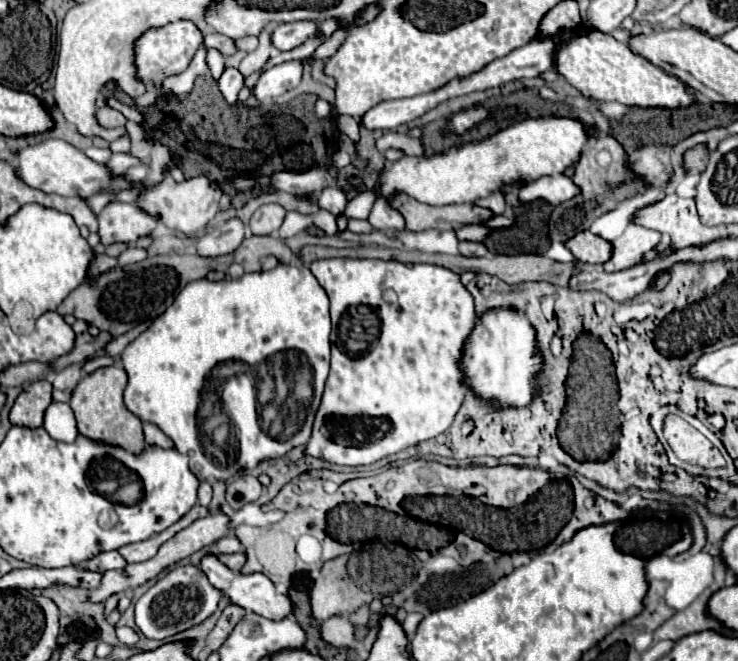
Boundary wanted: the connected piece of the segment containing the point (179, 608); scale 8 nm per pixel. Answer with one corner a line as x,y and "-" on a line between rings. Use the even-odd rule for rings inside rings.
179,566
171,570
167,576
155,582
135,604
135,624
143,632
145,638
165,640
167,636
175,636
183,630
189,630
209,618
221,600
221,592
213,588
197,566

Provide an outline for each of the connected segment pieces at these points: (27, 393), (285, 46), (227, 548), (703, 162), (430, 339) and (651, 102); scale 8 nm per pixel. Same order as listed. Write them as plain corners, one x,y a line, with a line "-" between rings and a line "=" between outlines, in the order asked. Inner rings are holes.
37,380
29,384
15,400
9,420
15,426
37,428
43,424
43,412
51,402
51,384
47,380
=
291,22
291,24
277,24
271,32
271,44
277,50
293,50
303,44
309,36
317,32
315,22
=
225,536
225,538
221,538
221,540
215,544
215,550
217,550
219,554
235,554
235,552
241,552
243,546
241,546
241,542
239,542
235,536
=
693,148
693,150
689,150
687,154
685,154
685,166
687,166
687,170
691,172
691,174
699,174
699,172
703,172
705,170
705,166
707,166
707,150
705,148
=
353,258
315,260
311,264
311,272
331,300
331,322
335,334
331,372
321,406
315,414
311,440
307,442
303,454
339,466
365,466
443,434
451,426
467,394
463,374
459,372
459,356
463,340
469,336
475,320
473,296
461,284
459,276
433,264
409,266
395,260
-
347,322
361,322
363,326
365,322
369,324
363,354
351,356
341,348
339,342
343,342
341,334
347,330
=
589,32
587,36
571,38
563,48
557,50
555,68
577,90
581,90
585,98
615,100
625,106
641,108
663,106
669,110
675,110
675,106
691,106
691,102
697,102
697,96
687,92
687,84
683,80
663,72
643,56
633,54
627,44
601,32

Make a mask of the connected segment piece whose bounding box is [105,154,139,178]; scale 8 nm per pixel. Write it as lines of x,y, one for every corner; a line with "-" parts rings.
113,154
111,160
105,162
105,166
107,166
107,170
111,170
111,178
115,178
115,176
123,174
129,166
133,166
133,164
137,164
137,162
139,162
139,160
133,158
133,156
129,156
129,154

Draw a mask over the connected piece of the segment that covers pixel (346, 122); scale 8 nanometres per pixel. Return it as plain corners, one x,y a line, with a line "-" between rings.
339,116
339,118
337,118
337,124
339,124
339,128
341,128
355,144
359,142
359,124
357,124
355,118
351,118
351,116

